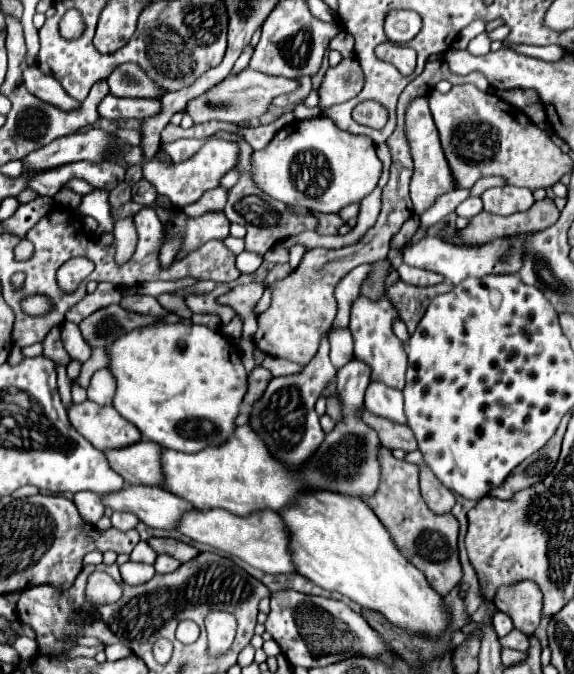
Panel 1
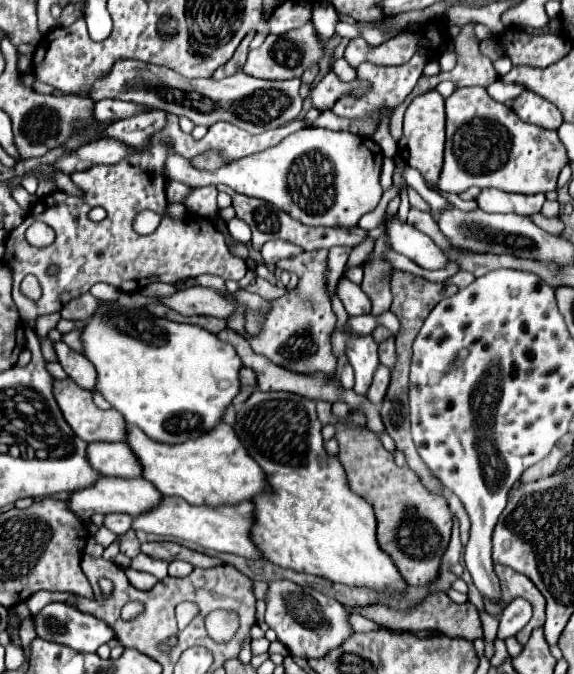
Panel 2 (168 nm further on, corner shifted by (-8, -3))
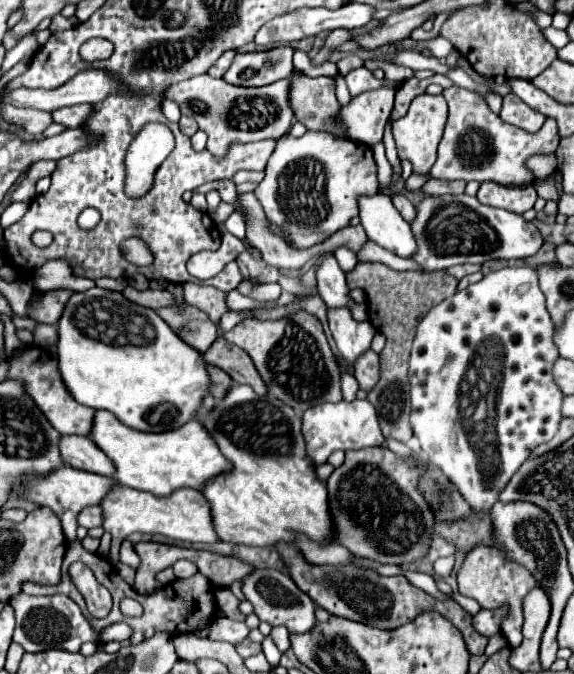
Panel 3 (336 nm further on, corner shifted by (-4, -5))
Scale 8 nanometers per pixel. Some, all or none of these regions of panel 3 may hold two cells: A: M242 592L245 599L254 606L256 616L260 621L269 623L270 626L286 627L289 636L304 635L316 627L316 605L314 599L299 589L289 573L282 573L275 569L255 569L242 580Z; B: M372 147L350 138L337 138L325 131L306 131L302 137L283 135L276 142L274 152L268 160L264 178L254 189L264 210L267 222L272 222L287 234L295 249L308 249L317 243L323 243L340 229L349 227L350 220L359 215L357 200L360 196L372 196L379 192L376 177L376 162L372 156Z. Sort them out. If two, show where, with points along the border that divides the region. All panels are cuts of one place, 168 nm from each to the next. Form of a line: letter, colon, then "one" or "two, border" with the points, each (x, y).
A: one
B: one

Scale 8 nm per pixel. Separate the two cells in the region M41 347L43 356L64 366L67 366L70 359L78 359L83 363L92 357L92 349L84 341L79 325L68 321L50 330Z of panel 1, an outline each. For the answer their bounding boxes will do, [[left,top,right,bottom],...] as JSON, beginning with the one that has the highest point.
[[59,321,92,363],[41,327,70,366]]

